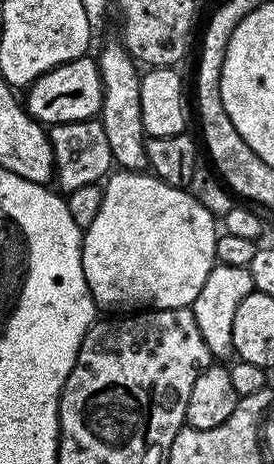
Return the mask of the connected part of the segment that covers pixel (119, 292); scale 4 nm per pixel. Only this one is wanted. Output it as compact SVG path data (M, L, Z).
M147 171L112 172L103 185L101 212L83 234L81 263L85 283L100 310L186 309L197 299L197 291L201 291L205 279L209 279L209 271L217 264L216 236L217 218L205 211L187 189L169 187Z

